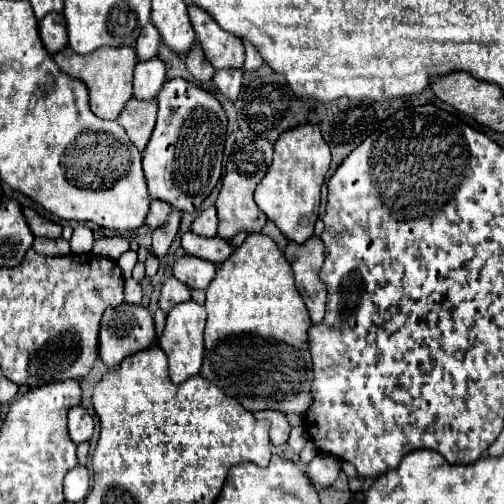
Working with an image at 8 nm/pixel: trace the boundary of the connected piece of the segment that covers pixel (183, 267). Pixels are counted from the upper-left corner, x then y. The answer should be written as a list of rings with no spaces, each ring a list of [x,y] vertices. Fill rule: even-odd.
[[[192,255],[180,257],[172,269],[174,277],[190,289],[206,289],[216,275],[216,265],[212,261],[196,259]]]

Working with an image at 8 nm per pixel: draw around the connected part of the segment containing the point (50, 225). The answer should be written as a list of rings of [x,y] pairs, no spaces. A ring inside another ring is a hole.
[[[26,207],[24,209],[24,215],[26,215],[26,221],[32,229],[32,233],[36,237],[50,237],[50,239],[58,239],[62,235],[62,225],[60,223],[54,223],[46,217],[42,217],[40,213],[36,213],[32,207]]]

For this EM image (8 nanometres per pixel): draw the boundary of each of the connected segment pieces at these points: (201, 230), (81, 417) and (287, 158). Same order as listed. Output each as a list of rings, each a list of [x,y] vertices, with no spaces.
[[[208,207],[204,209],[192,223],[192,233],[200,235],[200,237],[214,237],[216,235],[216,225],[218,225],[218,217],[216,217],[216,209]]]
[[[82,405],[74,407],[68,413],[68,433],[70,433],[70,439],[76,445],[78,443],[84,443],[84,441],[90,441],[92,431],[94,431],[94,423],[92,423],[90,413]]]
[[[312,123],[296,125],[284,131],[274,143],[274,159],[268,173],[258,183],[254,201],[270,221],[294,243],[304,243],[314,233],[314,221],[320,209],[320,187],[330,167],[330,149],[320,127]]]

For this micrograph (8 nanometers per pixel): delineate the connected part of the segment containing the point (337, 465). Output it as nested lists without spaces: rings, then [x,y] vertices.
[[[318,453],[308,465],[306,465],[306,473],[308,477],[322,487],[330,487],[338,473],[342,469],[342,461],[330,453]]]

